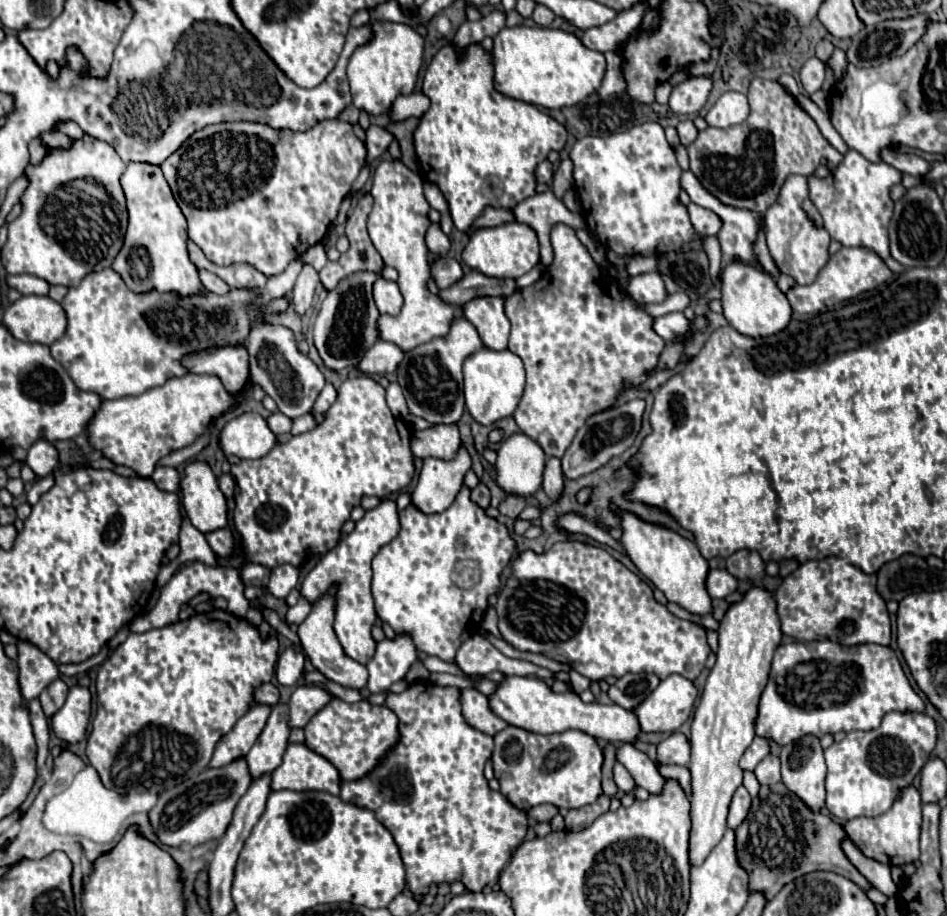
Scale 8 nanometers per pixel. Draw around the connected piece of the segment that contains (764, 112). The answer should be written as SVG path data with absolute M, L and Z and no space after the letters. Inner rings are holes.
M753 79L749 85L749 117L735 127L699 131L699 137L687 147L693 175L723 205L749 209L763 221L765 211L779 201L779 193L789 175L811 177L821 159L827 159L830 170L843 160L843 155L821 135L817 123L801 109L797 99L777 81Z

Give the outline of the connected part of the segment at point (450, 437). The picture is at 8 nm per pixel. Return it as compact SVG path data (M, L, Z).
M455 423L431 425L423 431L415 431L411 439L411 453L415 457L439 457L451 459L459 447L459 429Z

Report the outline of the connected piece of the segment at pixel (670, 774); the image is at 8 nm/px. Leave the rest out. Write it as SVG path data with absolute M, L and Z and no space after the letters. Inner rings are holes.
M659 765L659 773L665 777L665 779L677 779L681 783L681 787L685 787L685 793L691 795L691 775L689 775L689 769L687 767L681 767L681 765Z

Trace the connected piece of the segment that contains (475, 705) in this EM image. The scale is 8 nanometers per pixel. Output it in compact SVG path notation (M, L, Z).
M471 687L461 691L461 705L465 711L465 719L469 719L473 727L477 727L479 731L485 731L487 735L495 735L505 727L509 727L509 723L505 723L501 717L497 717L491 711L487 697L483 697L479 691Z

